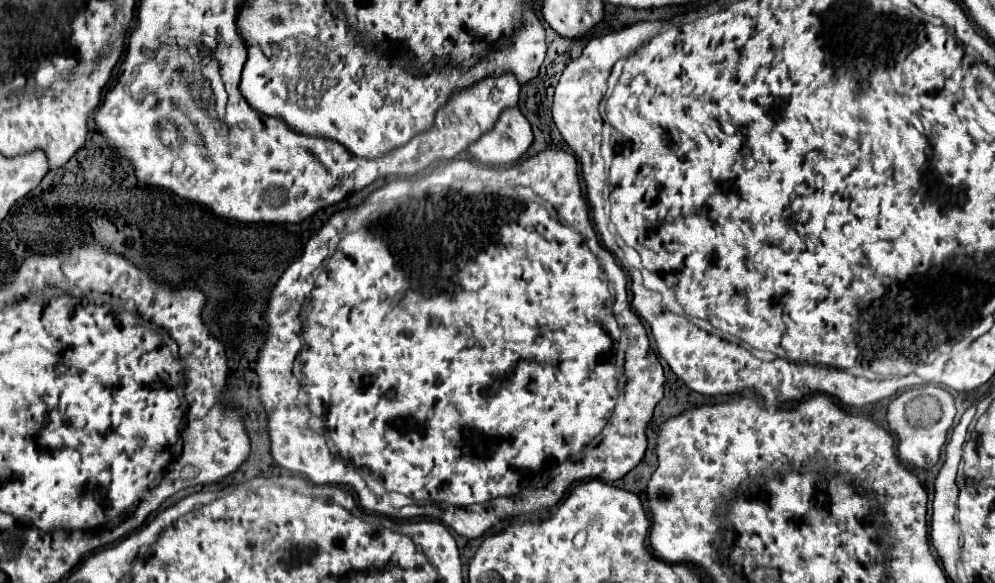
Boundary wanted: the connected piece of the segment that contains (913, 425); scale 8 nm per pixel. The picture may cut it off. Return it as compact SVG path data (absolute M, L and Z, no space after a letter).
M921 386L913 390L905 390L887 406L887 424L897 434L899 446L897 454L903 464L913 468L931 468L937 464L941 448L947 440L947 432L953 426L955 404L953 396L939 386Z

